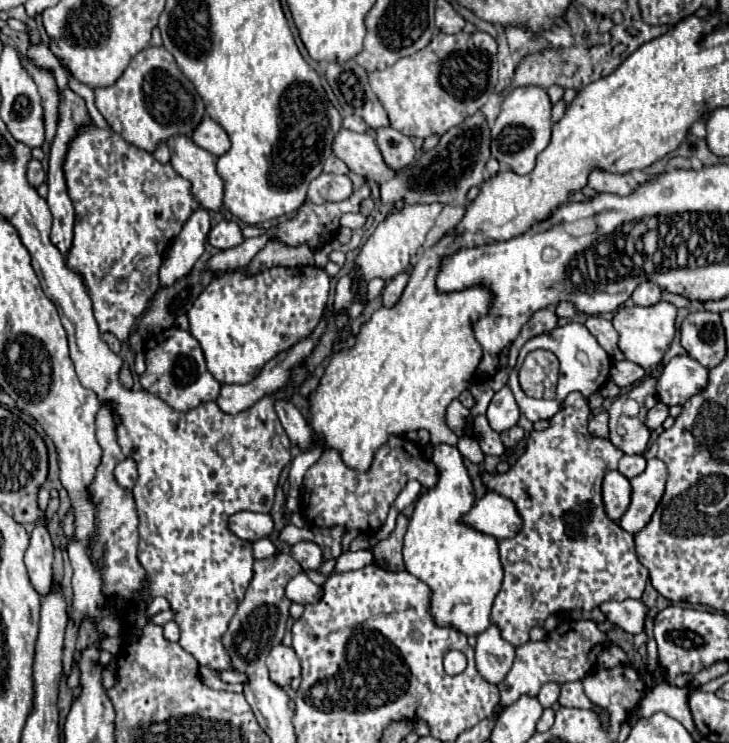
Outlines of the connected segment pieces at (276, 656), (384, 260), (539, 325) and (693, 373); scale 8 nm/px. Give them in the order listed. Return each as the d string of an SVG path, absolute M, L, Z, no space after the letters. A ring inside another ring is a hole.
M275 645L269 655L267 655L267 669L271 675L271 681L285 687L289 685L295 677L301 675L301 663L293 647L285 645Z
M419 203L419 205L403 205L399 211L393 211L385 221L377 225L373 235L367 239L367 243L361 247L359 255L355 257L351 279L357 283L355 287L355 299L361 303L367 303L367 285L371 279L391 279L397 273L407 271L411 265L411 257L417 253L417 249L425 243L427 231L435 225L435 219L443 211L443 203Z
M545 307L545 309L537 311L537 313L533 315L533 319L529 319L529 323L521 329L519 337L513 341L511 351L509 351L509 367L515 367L515 359L517 359L519 349L523 347L523 343L525 343L527 339L535 337L535 335L541 335L541 333L547 333L547 331L555 329L555 327L557 327L557 319L559 319L559 317L555 315L555 309L551 309L551 307Z
M689 355L673 357L659 381L657 381L657 397L665 405L685 405L693 395L701 393L707 387L709 371Z

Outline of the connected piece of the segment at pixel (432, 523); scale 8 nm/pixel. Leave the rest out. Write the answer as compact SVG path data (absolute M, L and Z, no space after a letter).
M439 445L433 451L433 463L439 481L415 501L403 543L405 567L433 589L431 615L437 625L453 625L465 635L477 635L491 625L491 607L503 583L499 541L461 521L475 505L475 489L459 449Z

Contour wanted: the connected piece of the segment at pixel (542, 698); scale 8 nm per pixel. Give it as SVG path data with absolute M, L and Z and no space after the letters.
M545 683L545 685L541 687L539 695L537 695L539 703L541 703L543 707L551 707L553 703L557 703L557 699L559 699L559 689L561 689L559 683Z

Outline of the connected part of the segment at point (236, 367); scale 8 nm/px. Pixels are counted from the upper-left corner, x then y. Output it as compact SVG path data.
M273 267L253 277L247 277L241 271L217 273L217 279L213 279L213 283L195 299L193 307L187 313L191 323L189 331L201 343L207 369L221 385L249 383L259 375L259 371L267 361L275 359L283 351L289 351L291 347L295 347L299 341L307 339L313 333L325 311L327 297L329 297L329 277L325 269L319 267L295 267L295 269Z

